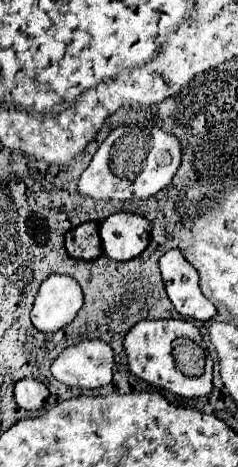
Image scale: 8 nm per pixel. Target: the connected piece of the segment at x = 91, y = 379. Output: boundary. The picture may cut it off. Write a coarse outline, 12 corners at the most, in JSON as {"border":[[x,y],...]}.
{"border":[[80,340],[52,362],[58,382],[98,388],[112,382],[112,348]]}

